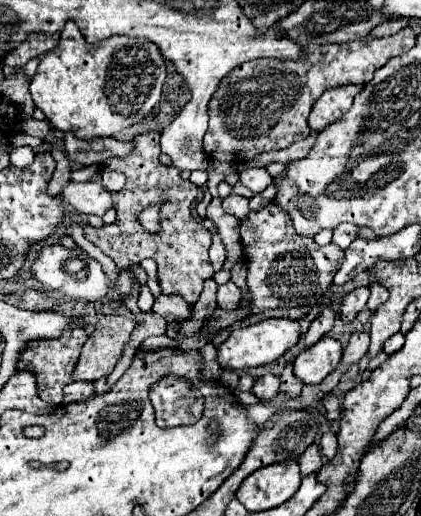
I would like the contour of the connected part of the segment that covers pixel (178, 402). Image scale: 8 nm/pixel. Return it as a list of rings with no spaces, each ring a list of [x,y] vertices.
[[[173,376],[163,378],[151,386],[149,398],[155,408],[157,426],[191,426],[201,418],[203,398],[201,392],[191,390],[189,382]]]

